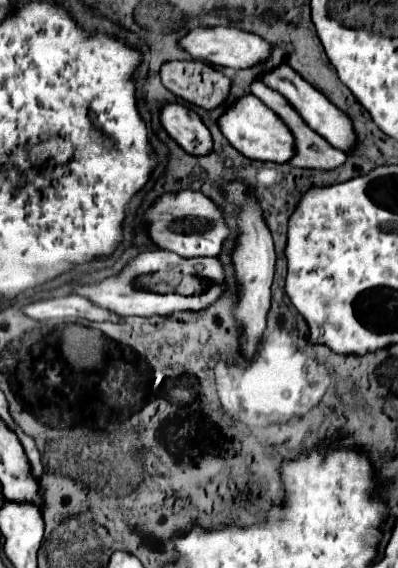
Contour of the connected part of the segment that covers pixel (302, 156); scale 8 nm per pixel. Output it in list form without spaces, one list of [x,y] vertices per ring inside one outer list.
[[[253,81],[251,83],[251,93],[255,97],[259,97],[275,115],[279,115],[279,119],[291,129],[291,135],[295,137],[295,155],[291,157],[289,165],[293,167],[305,167],[305,169],[335,169],[339,167],[343,161],[345,161],[345,153],[341,149],[335,149],[327,139],[323,139],[319,133],[315,133],[301,117],[295,109],[291,109],[291,105],[287,103],[287,99],[283,99],[277,91],[269,89],[267,85],[259,83],[259,81]]]

